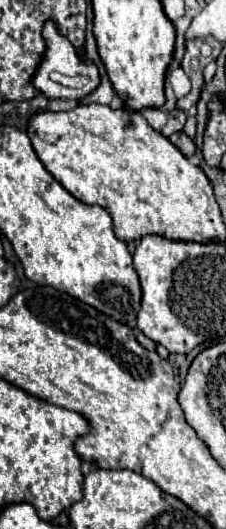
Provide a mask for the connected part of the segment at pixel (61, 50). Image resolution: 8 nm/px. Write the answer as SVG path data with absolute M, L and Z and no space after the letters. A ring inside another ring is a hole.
M46 22L46 26L44 26L44 38L46 38L48 50L46 50L46 54L44 54L44 60L42 60L40 68L38 68L32 84L34 84L46 98L50 98L50 100L54 100L54 98L80 100L82 96L90 94L90 92L98 86L98 82L100 82L98 68L96 68L92 62L78 58L76 52L74 52L74 46L68 42L68 38L64 38L64 36L56 30L56 26L54 26L52 22ZM50 72L58 72L58 74L68 76L68 78L62 78L62 82L56 82L56 78L50 78Z

